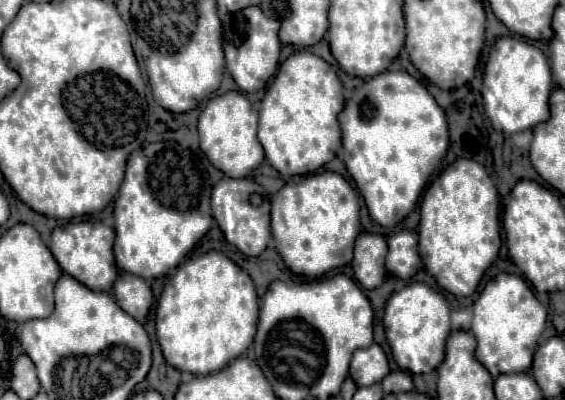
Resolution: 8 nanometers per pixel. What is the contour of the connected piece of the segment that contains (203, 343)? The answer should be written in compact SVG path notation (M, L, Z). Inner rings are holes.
M210 250L182 262L166 282L156 308L156 336L168 364L192 374L212 374L248 350L258 324L258 296L250 276L222 252Z

